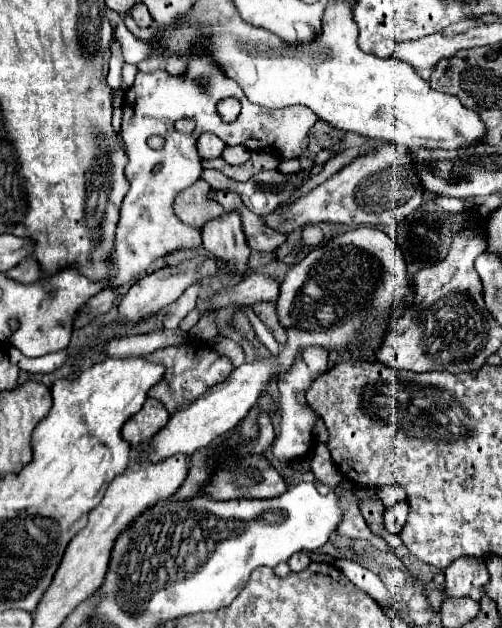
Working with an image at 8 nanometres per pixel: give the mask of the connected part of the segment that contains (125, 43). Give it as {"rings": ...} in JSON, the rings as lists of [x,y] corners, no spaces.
{"rings":[[[123,22],[117,24],[117,28],[115,28],[115,40],[121,42],[121,46],[123,46],[123,58],[125,58],[125,62],[129,62],[129,64],[139,64],[141,60],[145,60],[145,58],[149,56],[151,46],[139,42],[139,40],[125,28]]]}

